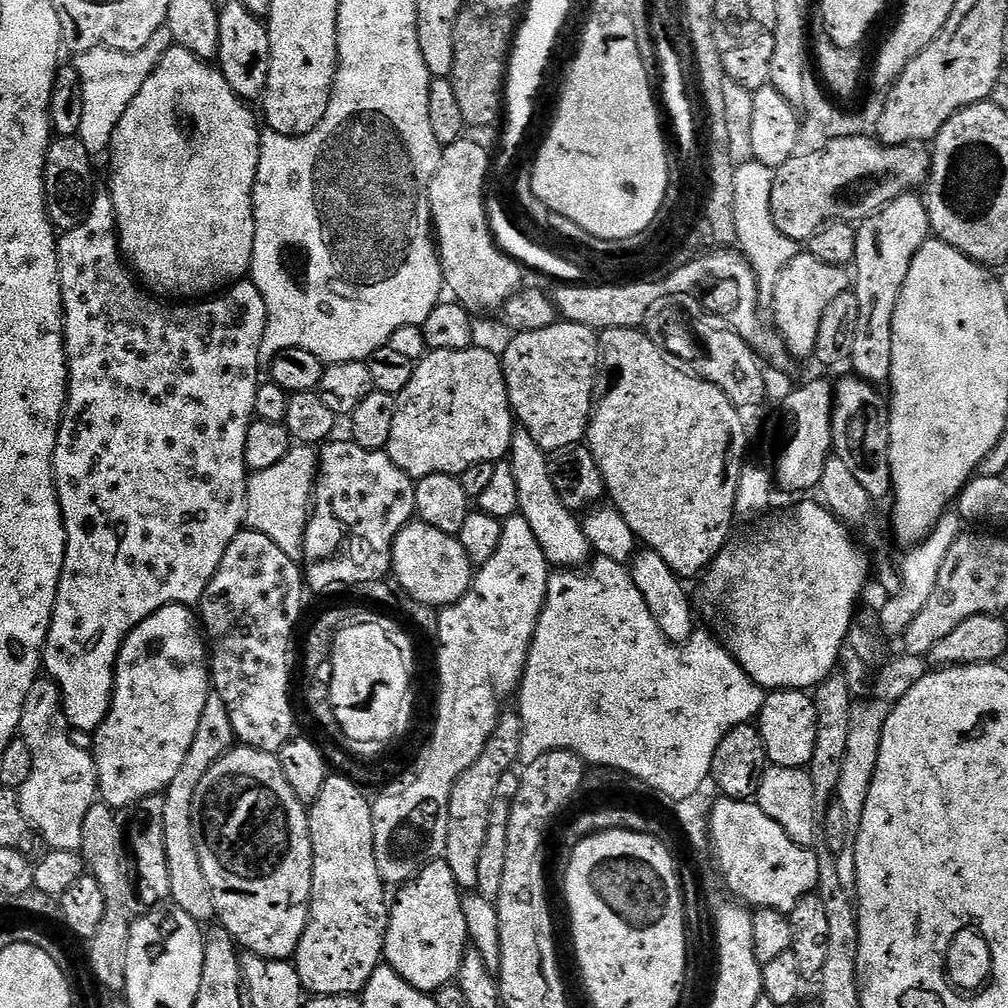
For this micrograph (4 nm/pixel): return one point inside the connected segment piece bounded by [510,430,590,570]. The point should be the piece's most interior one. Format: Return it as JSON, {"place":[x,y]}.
{"place":[561,535]}

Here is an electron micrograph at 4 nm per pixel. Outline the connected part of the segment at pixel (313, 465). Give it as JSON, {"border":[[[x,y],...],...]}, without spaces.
{"border":[[[296,446],[277,465],[261,472],[253,471],[250,476],[244,515],[247,527],[253,532],[266,534],[282,554],[294,561],[304,555],[304,531],[310,515],[309,505],[314,500],[317,471],[317,453],[311,447]]]}

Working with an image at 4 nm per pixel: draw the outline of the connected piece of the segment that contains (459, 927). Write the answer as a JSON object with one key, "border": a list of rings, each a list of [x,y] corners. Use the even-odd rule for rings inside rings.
{"border":[[[442,858],[430,862],[414,879],[399,889],[390,904],[388,929],[384,935],[383,959],[387,967],[393,968],[400,977],[419,992],[435,994],[449,987],[459,977],[464,954],[469,947],[466,930],[466,914],[462,914],[462,892],[456,886],[454,873]]]}

